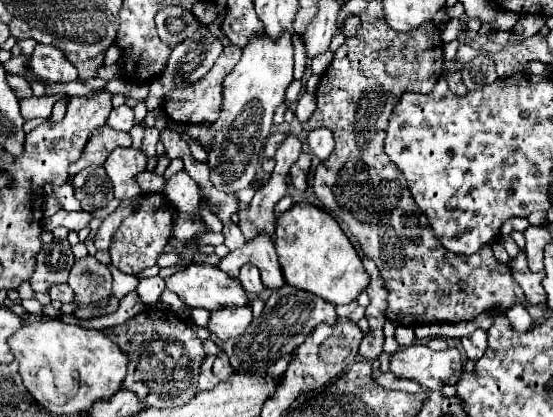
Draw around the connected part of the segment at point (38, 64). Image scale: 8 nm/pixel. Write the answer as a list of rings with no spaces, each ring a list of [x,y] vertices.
[[[37,44],[31,54],[29,68],[35,74],[35,78],[39,78],[39,82],[45,84],[77,80],[75,66],[71,66],[71,62],[67,62],[67,58],[63,58],[63,52],[55,46]]]

